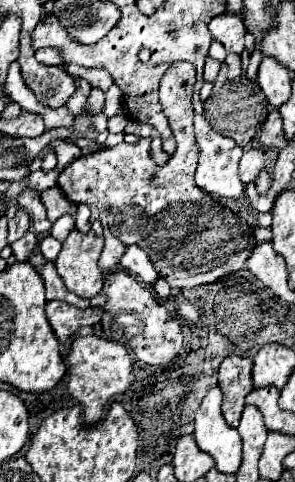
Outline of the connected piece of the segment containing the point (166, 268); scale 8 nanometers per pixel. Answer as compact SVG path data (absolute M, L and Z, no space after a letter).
M184 61L174 63L162 77L160 103L162 109L170 109L170 127L178 143L168 165L158 167L148 153L150 139L140 139L134 145L120 143L84 155L70 163L58 177L58 187L70 203L86 203L90 207L90 223L100 219L124 245L138 245L148 253L158 275L164 277L172 289L216 283L220 277L240 271L256 243L248 223L194 183L198 163L192 127L194 83L196 69Z

